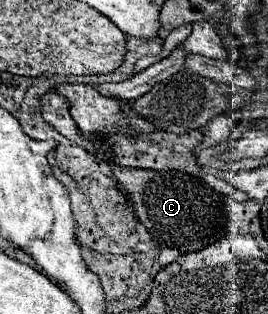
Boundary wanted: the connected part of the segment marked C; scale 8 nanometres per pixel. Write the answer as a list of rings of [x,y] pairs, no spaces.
[[[111,164],[111,170],[119,188],[131,200],[137,220],[161,246],[169,246],[179,252],[195,252],[225,236],[229,222],[225,196],[215,192],[205,180],[183,172],[119,168],[115,164]]]

